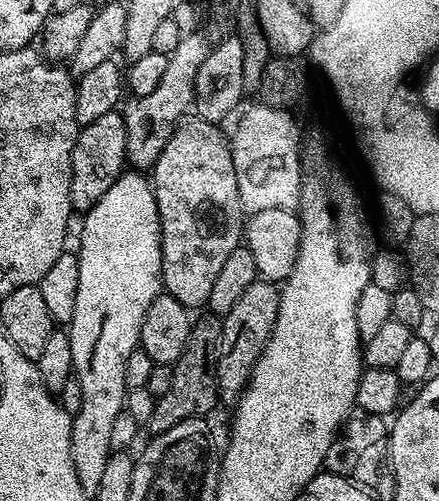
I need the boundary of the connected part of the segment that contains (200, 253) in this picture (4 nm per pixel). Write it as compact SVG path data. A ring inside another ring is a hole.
M183 119L152 170L162 228L162 287L180 304L205 306L228 255L244 241L244 210L234 179L230 146L213 121Z

